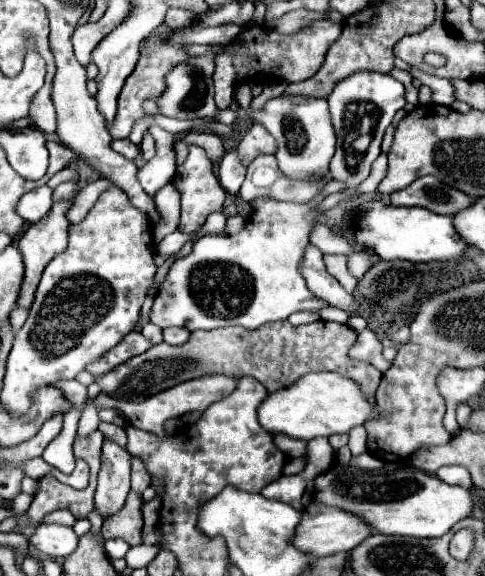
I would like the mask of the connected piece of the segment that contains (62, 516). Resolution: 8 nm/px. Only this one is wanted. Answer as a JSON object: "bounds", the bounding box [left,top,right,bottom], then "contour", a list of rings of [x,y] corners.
{"bounds":[43,509,75,527],"contour":[[[59,509],[59,511],[53,511],[51,515],[47,515],[43,519],[43,523],[61,523],[61,525],[69,525],[71,527],[75,523],[75,517],[67,509]]]}

